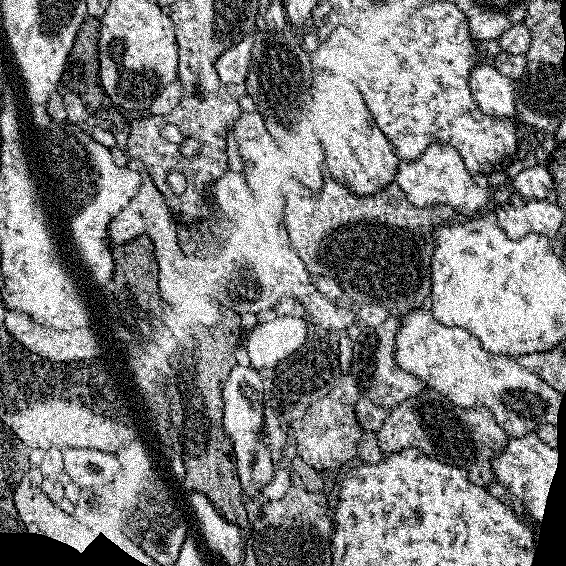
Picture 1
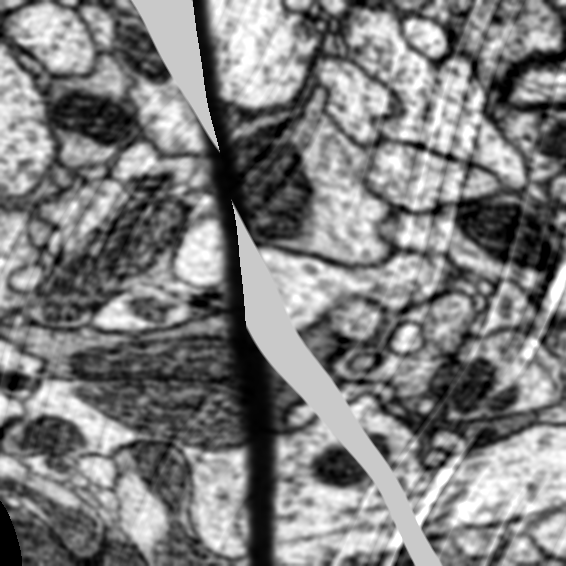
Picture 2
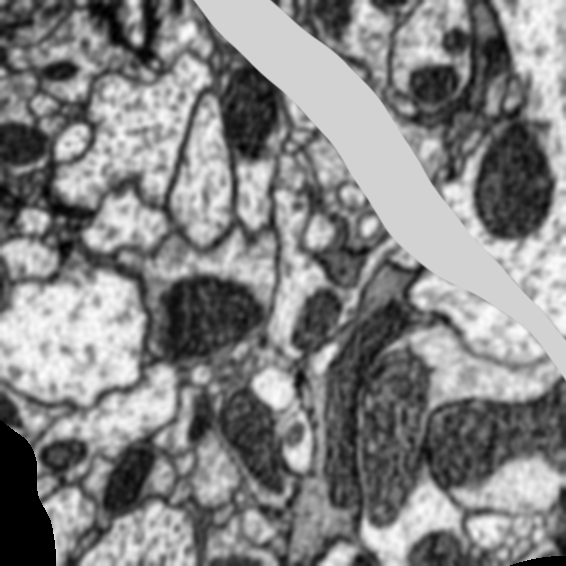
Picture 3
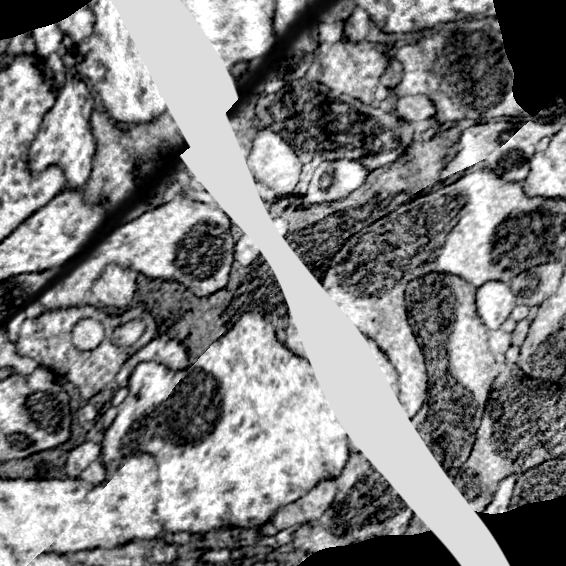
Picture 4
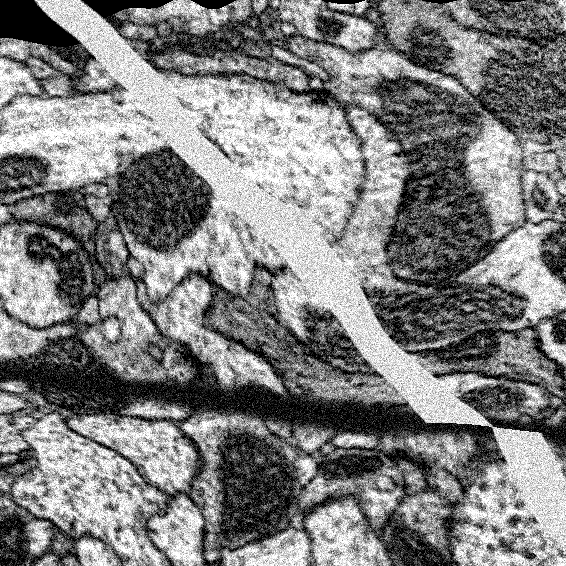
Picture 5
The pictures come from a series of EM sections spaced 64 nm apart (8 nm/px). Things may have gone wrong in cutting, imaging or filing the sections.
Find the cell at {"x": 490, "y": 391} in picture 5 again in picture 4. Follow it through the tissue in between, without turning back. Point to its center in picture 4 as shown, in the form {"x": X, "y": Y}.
{"x": 328, "y": 181}

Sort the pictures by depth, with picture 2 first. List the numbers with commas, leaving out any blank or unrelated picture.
2, 4, 3, 1, 5

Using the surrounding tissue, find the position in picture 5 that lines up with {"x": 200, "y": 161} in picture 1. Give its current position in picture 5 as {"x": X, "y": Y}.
{"x": 136, "y": 367}

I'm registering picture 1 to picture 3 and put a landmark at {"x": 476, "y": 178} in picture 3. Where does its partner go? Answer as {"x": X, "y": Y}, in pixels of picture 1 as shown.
{"x": 93, "y": 167}

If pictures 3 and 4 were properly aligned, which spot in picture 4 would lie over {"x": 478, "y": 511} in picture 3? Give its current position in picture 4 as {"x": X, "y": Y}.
{"x": 481, "y": 298}

